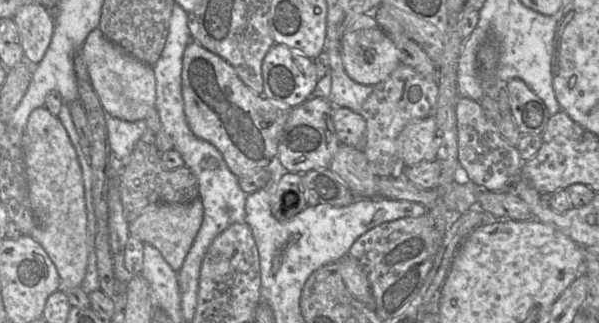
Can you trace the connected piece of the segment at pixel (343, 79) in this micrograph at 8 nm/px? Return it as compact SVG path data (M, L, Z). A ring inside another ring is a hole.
M345 70L330 72L330 74L332 85L328 100L333 106L359 112L374 86L362 85L353 81Z

